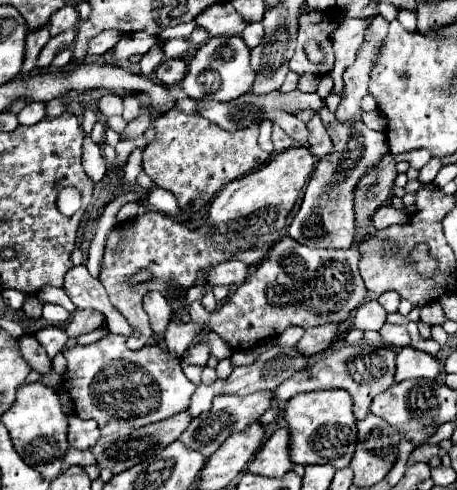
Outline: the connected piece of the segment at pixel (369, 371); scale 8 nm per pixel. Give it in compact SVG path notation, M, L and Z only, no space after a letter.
M343 346L339 348L337 352L321 358L315 366L311 366L307 370L307 374L303 376L303 370L293 374L291 378L287 378L277 390L273 390L273 400L277 404L281 402L287 402L289 398L293 398L295 394L301 394L301 392L313 392L313 390L331 390L331 388L343 388L347 390L351 396L353 396L353 410L355 410L355 418L361 420L369 414L369 406L371 406L371 400L379 394L379 392L385 392L393 382L395 382L395 350L393 348L373 348L373 346Z

